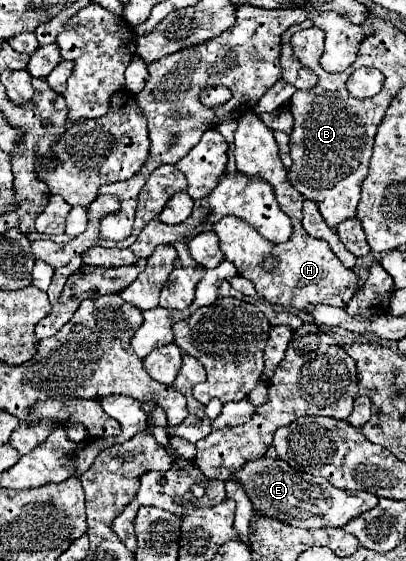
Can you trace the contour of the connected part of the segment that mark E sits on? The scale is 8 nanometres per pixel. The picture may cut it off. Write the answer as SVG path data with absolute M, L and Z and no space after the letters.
M263 454L259 460L245 462L245 466L241 466L231 478L241 484L241 488L253 502L255 514L267 514L267 518L279 518L279 522L287 522L289 526L297 528L343 528L349 520L359 518L379 502L377 496L369 492L341 490L321 476L297 472L273 454Z

